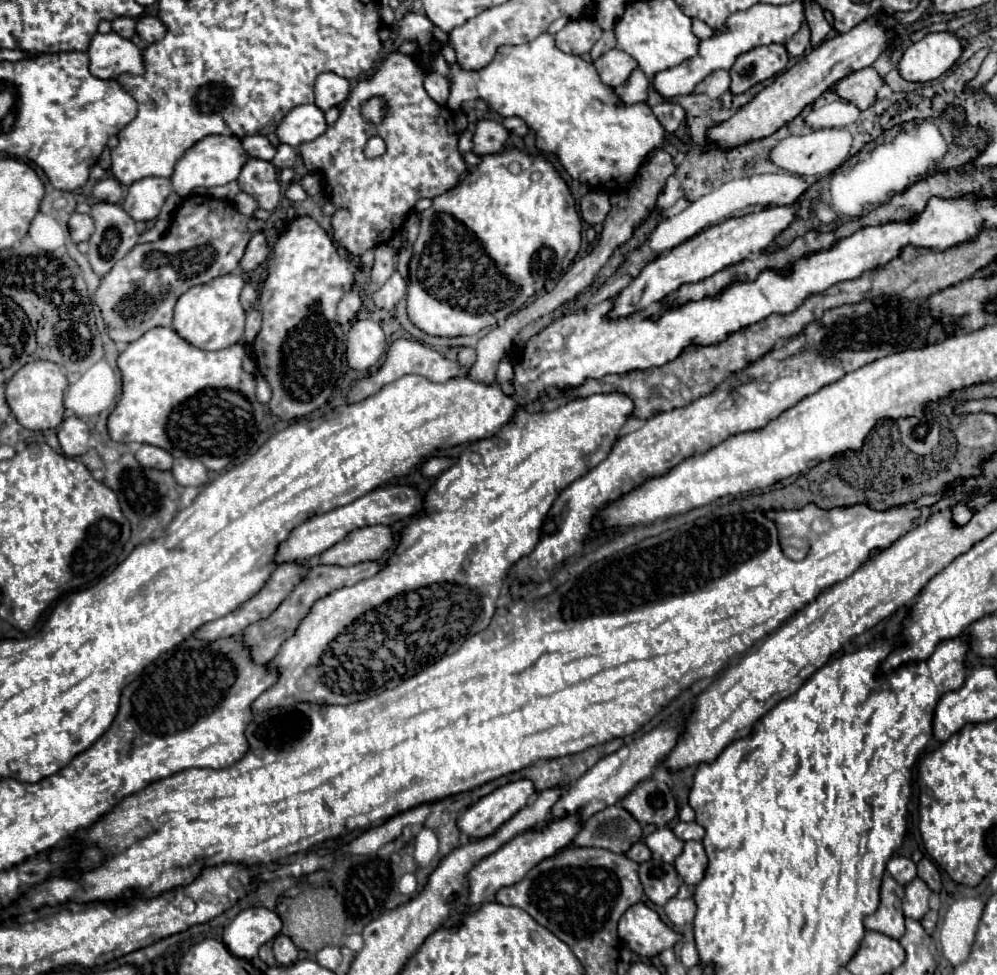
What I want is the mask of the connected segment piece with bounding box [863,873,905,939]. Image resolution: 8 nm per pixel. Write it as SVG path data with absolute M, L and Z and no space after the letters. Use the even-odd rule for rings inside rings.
M885 873L881 883L881 905L879 909L865 917L865 929L885 933L893 939L899 939L905 933L905 915L902 911L904 887Z

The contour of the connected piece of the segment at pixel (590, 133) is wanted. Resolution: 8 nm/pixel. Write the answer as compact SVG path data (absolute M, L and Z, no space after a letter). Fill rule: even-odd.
M549 33L539 35L531 43L499 47L493 61L487 67L481 67L479 71L463 71L459 63L447 65L445 59L435 59L431 63L431 69L435 73L441 73L451 83L451 95L447 107L453 113L459 113L461 103L465 101L483 99L491 107L495 107L495 111L503 117L509 115L521 117L529 125L529 129L535 131L537 149L555 155L575 181L589 187L597 187L607 193L617 193L625 189L629 181L635 177L641 163L647 159L649 151L661 147L667 135L657 117L653 115L653 111L645 103L635 103L631 107L617 107L613 89L601 83L593 63L587 63L577 55L567 55L559 51L555 47L553 35Z

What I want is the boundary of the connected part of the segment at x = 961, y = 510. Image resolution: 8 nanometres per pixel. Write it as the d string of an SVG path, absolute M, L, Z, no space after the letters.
M963 501L957 503L955 509L953 509L953 521L955 521L957 525L965 525L969 519L971 519L971 509L967 509Z

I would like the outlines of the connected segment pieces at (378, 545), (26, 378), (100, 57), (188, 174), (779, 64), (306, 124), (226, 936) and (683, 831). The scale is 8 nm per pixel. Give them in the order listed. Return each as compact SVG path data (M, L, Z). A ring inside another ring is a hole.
M387 525L361 527L361 529L351 531L343 541L323 551L319 557L319 563L351 567L351 563L381 559L391 547L391 543L393 543L393 537Z
M31 361L23 365L7 383L7 403L15 419L31 431L55 429L63 421L63 393L67 389L67 377L61 373L59 365L51 361Z
M115 31L107 33L107 35L101 35L97 33L89 45L89 69L95 77L99 79L117 79L119 75L123 73L129 73L129 75L143 75L143 47L135 45L133 41L129 39L123 39L121 35L115 35Z
M209 135L209 137L201 139L199 143L195 143L183 155L183 159L175 165L175 173L171 177L175 193L179 193L181 197L187 197L191 193L191 189L195 189L195 187L217 187L217 185L235 181L239 177L239 171L243 169L243 165L249 161L247 155L243 155L241 143L243 143L241 137L237 137L237 135Z
M771 43L771 45L753 47L751 51L739 55L733 67L729 69L729 75L731 75L729 93L741 95L753 85L775 77L785 69L787 61L789 61L789 55L785 45Z
M307 103L291 109L283 117L275 133L281 143L297 147L301 143L317 139L319 135L323 135L323 131L327 131L325 113L319 111L315 103Z
M251 907L241 911L223 931L223 943L241 959L255 959L263 943L281 933L281 917L265 907Z
M683 821L677 823L677 827L673 829L673 833L675 833L681 841L689 841L689 839L701 841L703 835L705 835L705 831L703 831L701 825L697 825L697 823L683 823Z

